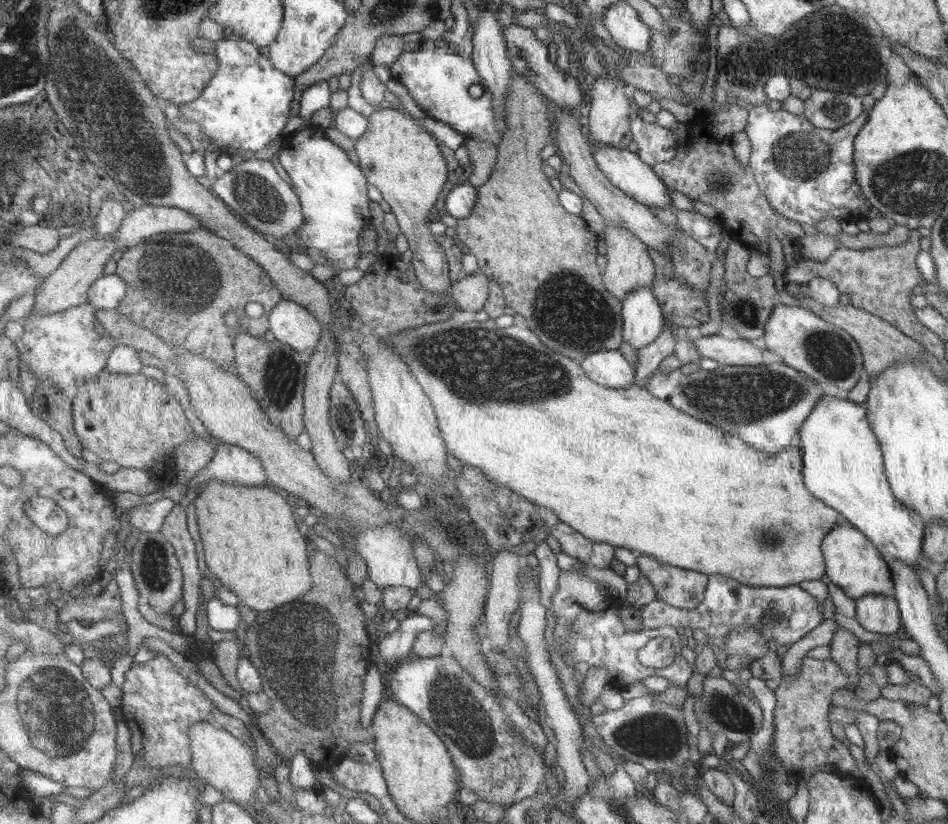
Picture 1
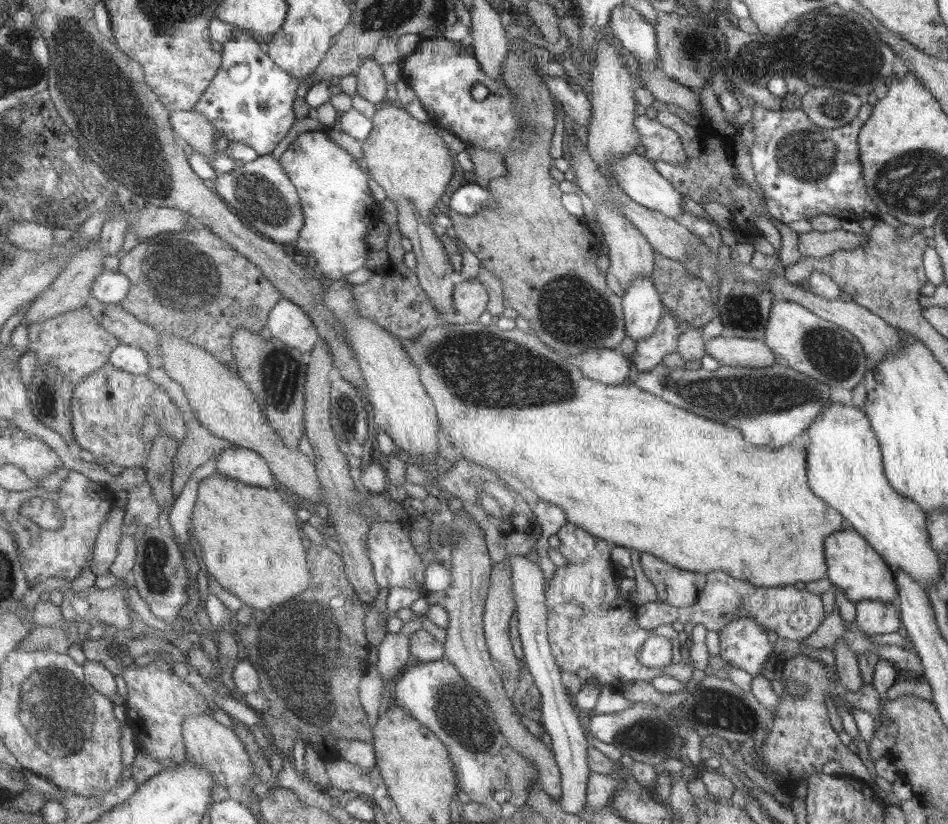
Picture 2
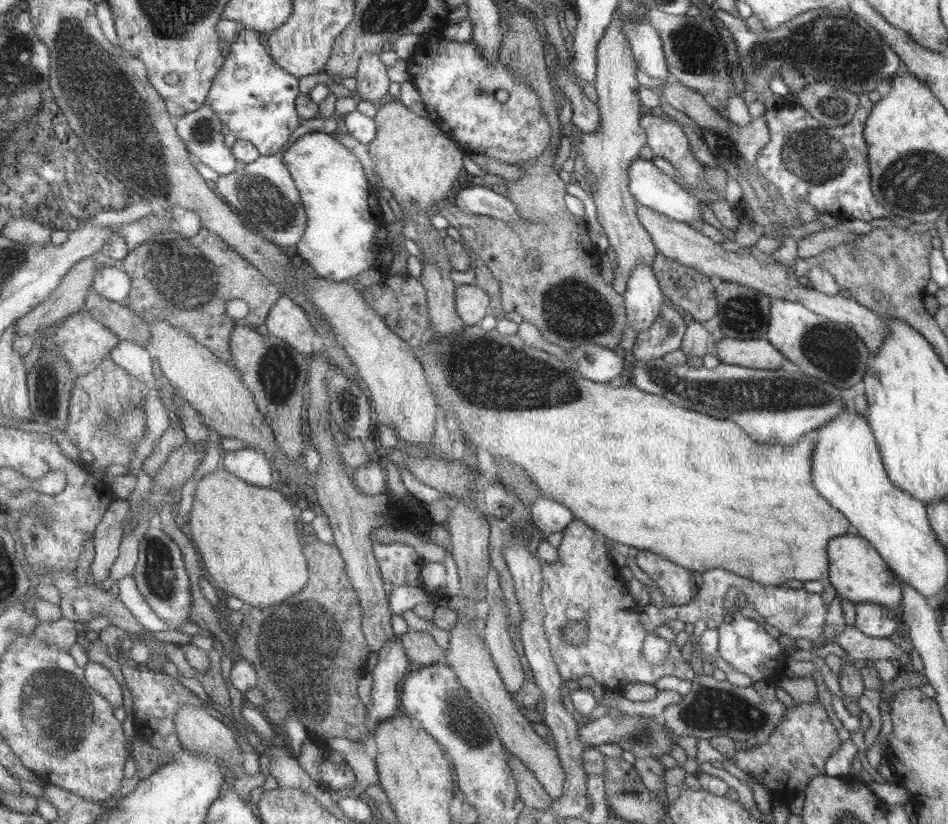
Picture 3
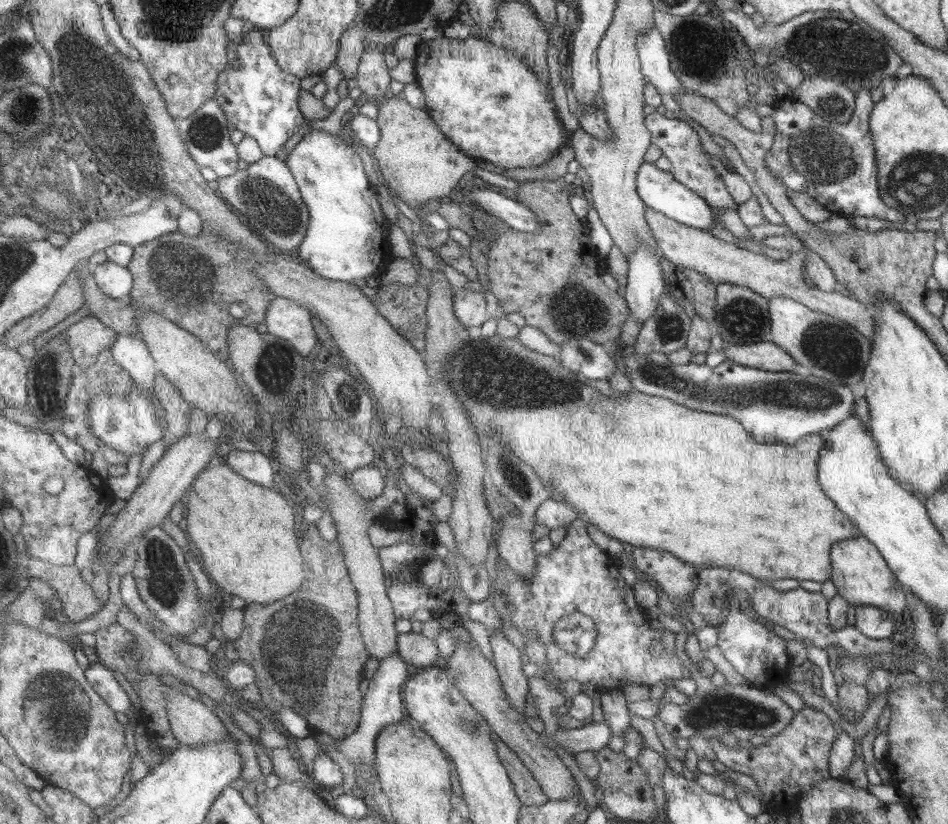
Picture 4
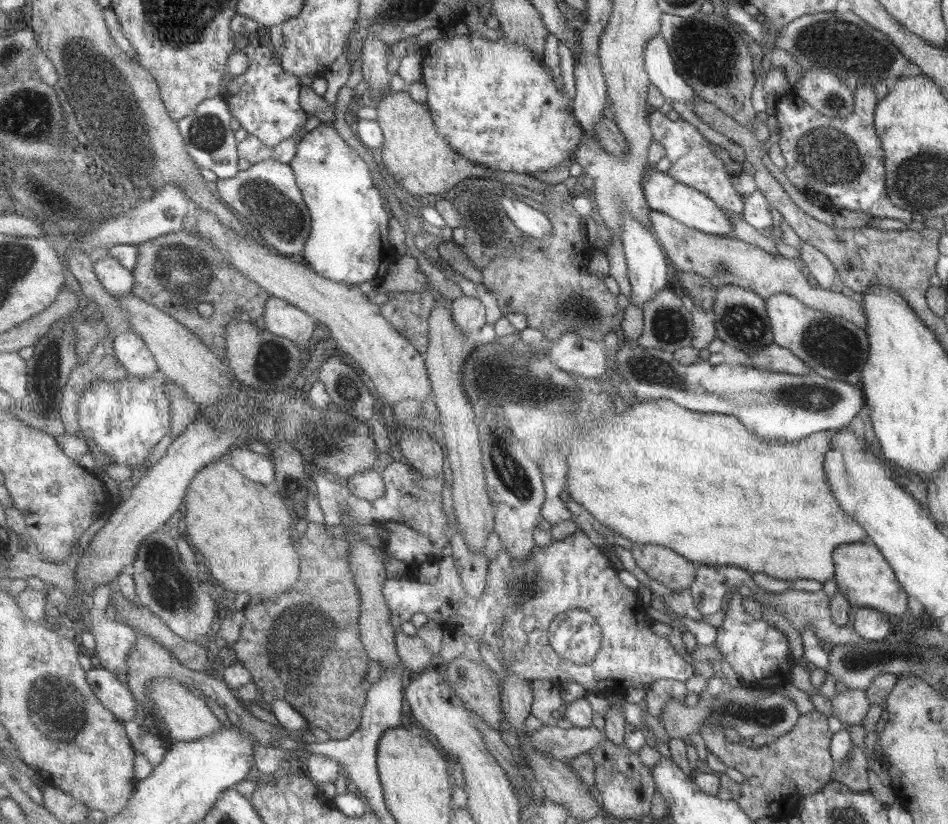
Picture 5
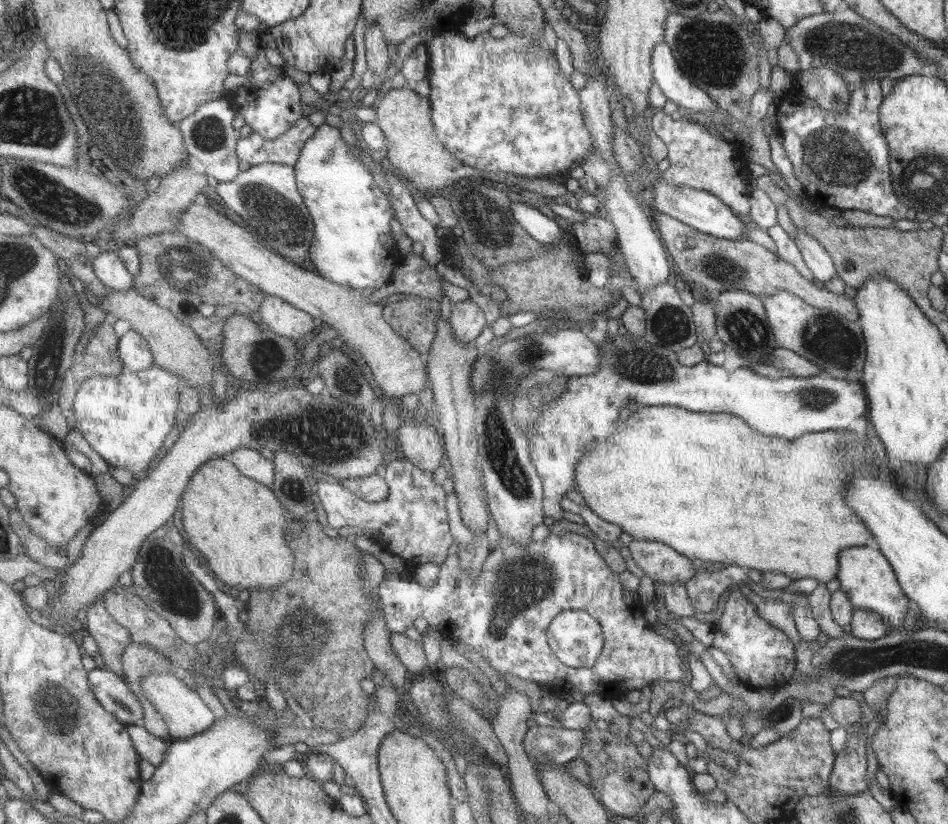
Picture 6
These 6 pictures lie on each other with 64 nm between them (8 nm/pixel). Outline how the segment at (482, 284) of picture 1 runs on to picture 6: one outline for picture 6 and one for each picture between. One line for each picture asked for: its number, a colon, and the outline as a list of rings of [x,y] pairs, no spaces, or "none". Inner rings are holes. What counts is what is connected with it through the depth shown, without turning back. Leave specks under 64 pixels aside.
2: [[[477,278],[471,282],[459,280],[459,286],[455,288],[455,308],[467,318],[469,324],[477,324],[477,320],[485,314],[487,306],[489,292],[481,282],[477,282]]]
3: [[[475,284],[457,288],[457,312],[469,328],[479,326],[479,322],[491,314],[489,304],[491,296],[483,288],[477,288]]]
4: [[[459,292],[455,298],[455,314],[467,328],[483,326],[489,320],[489,302],[483,294]]]
5: [[[463,294],[459,300],[451,302],[451,312],[465,336],[479,332],[485,324],[489,324],[487,322],[487,306],[479,298],[473,298],[473,296]]]
6: [[[471,298],[467,302],[459,302],[451,314],[451,326],[455,330],[455,338],[461,344],[471,344],[475,338],[483,334],[485,328],[489,328],[489,320],[485,310],[473,302]]]

